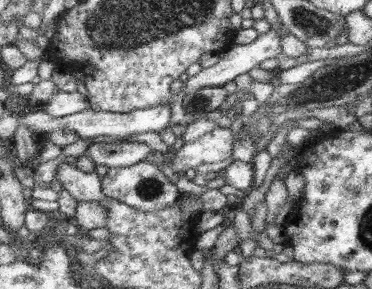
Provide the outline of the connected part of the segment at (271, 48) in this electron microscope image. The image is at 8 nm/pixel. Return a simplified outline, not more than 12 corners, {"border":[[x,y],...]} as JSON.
{"border":[[280,24],[251,44],[225,49],[213,66],[190,76],[184,98],[223,87],[282,53]]}

